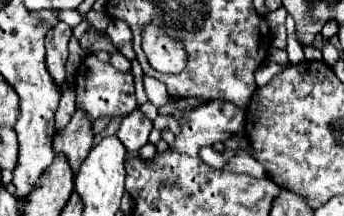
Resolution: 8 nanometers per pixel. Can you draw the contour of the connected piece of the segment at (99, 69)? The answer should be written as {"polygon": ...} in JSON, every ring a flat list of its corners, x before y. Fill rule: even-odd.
{"polygon":[[89,54,79,66,75,92,77,92,77,108,83,110,91,122,99,118,125,116,137,108,135,92,133,92,133,76,115,70,111,64,101,64,101,60,95,54]]}

